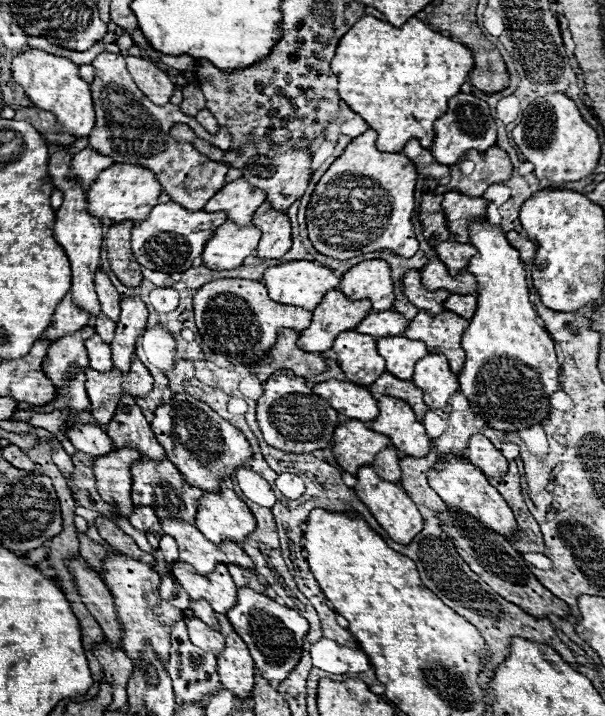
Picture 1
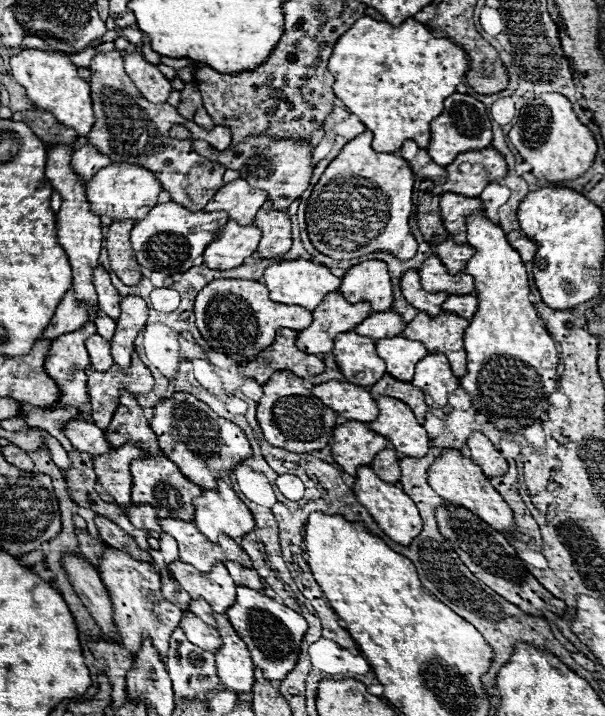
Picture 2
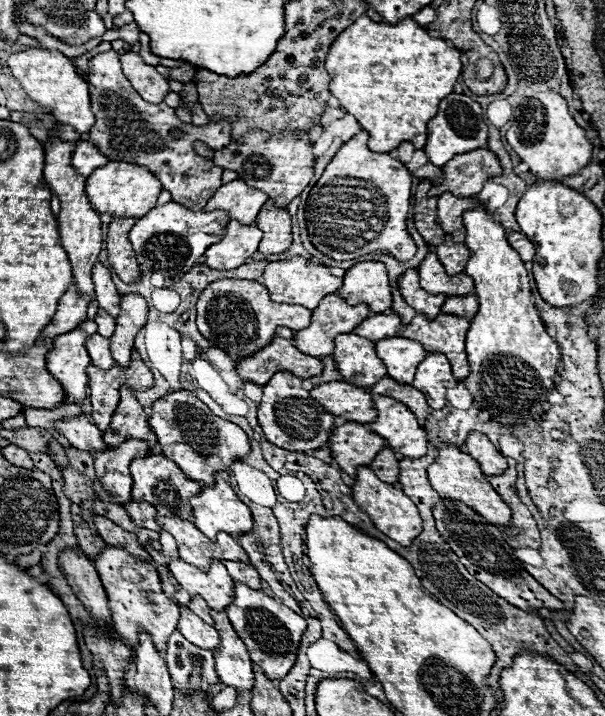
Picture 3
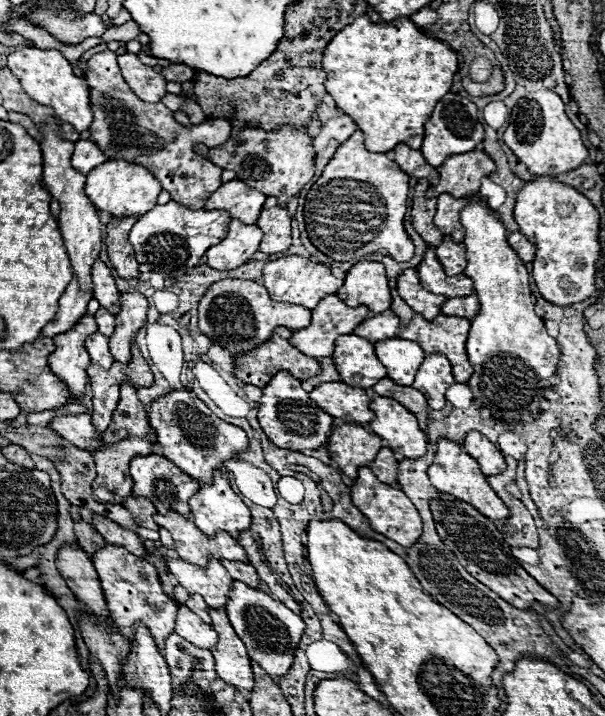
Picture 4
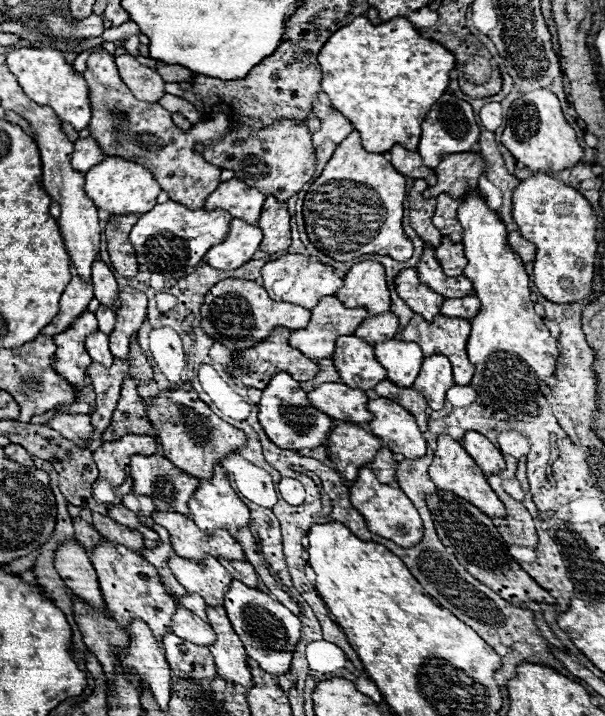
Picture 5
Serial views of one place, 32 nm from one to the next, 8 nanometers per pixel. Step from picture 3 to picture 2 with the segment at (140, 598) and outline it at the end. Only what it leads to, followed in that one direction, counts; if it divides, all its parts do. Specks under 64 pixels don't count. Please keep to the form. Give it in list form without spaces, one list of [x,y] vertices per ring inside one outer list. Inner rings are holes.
[[[106,548],[102,558],[98,560],[98,572],[100,572],[100,578],[102,578],[108,594],[110,594],[114,622],[116,622],[116,628],[120,632],[122,644],[134,656],[136,650],[140,648],[140,642],[142,642],[140,636],[148,634],[154,648],[166,660],[168,638],[170,638],[172,630],[176,630],[176,626],[180,624],[182,610],[176,608],[172,602],[168,602],[160,594],[160,574],[154,570],[154,566],[148,562],[140,562],[140,560],[130,558],[124,550]]]

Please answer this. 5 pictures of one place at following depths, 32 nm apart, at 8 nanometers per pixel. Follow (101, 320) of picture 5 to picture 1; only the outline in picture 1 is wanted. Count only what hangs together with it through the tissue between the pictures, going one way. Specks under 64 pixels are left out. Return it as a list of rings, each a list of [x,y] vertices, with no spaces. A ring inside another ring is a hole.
[[[100,314],[98,318],[96,318],[96,334],[100,336],[100,338],[104,338],[104,342],[110,342],[112,338],[114,338],[114,322],[110,320],[110,318],[106,318],[104,314]]]

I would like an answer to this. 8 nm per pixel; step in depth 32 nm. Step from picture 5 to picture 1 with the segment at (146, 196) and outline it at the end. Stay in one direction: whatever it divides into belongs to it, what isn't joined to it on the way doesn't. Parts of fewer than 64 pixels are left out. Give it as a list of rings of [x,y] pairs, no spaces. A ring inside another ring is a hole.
[[[112,164],[98,174],[96,182],[90,184],[86,192],[88,212],[92,212],[92,216],[110,218],[114,222],[124,222],[124,220],[142,222],[150,214],[152,206],[158,204],[160,192],[162,192],[162,186],[156,180],[154,172],[132,164]]]

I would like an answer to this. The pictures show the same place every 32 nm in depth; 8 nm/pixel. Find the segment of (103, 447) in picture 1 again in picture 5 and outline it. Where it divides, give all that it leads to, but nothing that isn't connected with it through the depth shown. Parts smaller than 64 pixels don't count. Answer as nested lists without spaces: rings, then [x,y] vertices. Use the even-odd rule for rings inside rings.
[[[58,412],[46,422],[48,428],[52,430],[58,430],[60,434],[64,434],[64,438],[76,442],[78,446],[90,446],[88,442],[88,436],[92,434],[92,426],[90,426],[90,416],[82,416],[82,414],[64,414],[64,412]]]

